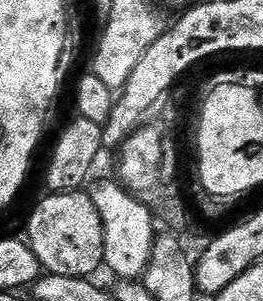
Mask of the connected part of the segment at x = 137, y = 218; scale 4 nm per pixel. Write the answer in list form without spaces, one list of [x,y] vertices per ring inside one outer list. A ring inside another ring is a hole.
[[[94,179],[87,184],[86,190],[102,217],[104,264],[107,270],[116,273],[121,280],[137,280],[148,267],[156,225],[147,206],[119,182],[113,181]]]

